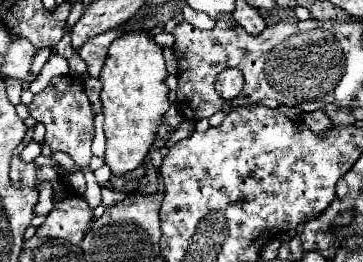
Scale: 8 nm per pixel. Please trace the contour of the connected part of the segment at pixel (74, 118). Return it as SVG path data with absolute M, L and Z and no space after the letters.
M63 74L51 80L51 84L35 94L35 100L27 106L29 114L35 118L35 122L45 124L45 142L51 146L53 152L65 152L69 154L77 166L83 168L86 180L86 190L95 190L97 181L94 173L89 170L91 160L91 140L93 140L93 108L85 94L85 86L75 74Z

